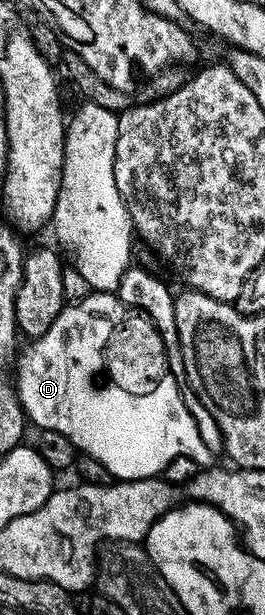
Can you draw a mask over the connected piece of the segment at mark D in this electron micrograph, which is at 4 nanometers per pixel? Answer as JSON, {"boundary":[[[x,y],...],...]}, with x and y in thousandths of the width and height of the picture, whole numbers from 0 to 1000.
{"boundary":[[[343,473],[340,480],[309,488],[287,488],[238,498],[211,524],[196,524],[196,530],[181,530],[181,537],[166,537],[166,543],[125,548],[102,558],[113,561],[98,567],[87,564],[64,574],[60,629],[68,633],[68,652],[83,655],[83,665],[98,668],[102,685],[125,694],[132,689],[132,698],[192,696],[226,706],[242,706],[242,712],[272,717],[298,737],[362,745],[362,751],[392,751],[392,758],[434,782],[558,780],[608,776],[623,769],[634,751],[649,751],[649,745],[679,745],[683,741],[702,741],[751,763],[774,764],[796,759],[811,753],[815,738],[800,732],[785,732],[785,725],[770,725],[770,717],[740,699],[740,686],[725,686],[725,673],[709,667],[709,660],[694,660],[687,652],[691,633],[679,629],[679,620],[638,605],[630,595],[615,551],[604,550],[592,537],[562,522],[479,524],[475,507],[483,509],[479,496],[449,488],[434,476]]]}

